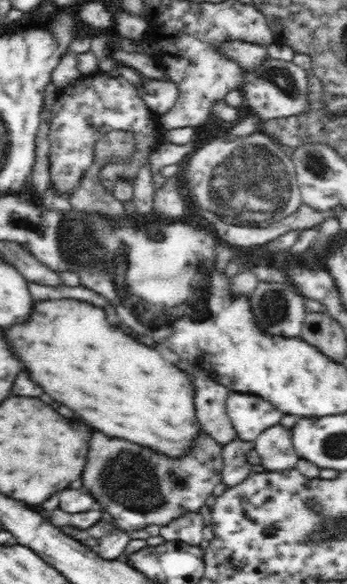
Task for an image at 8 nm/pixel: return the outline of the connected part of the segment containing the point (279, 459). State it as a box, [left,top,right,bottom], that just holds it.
[254,423,299,472]

